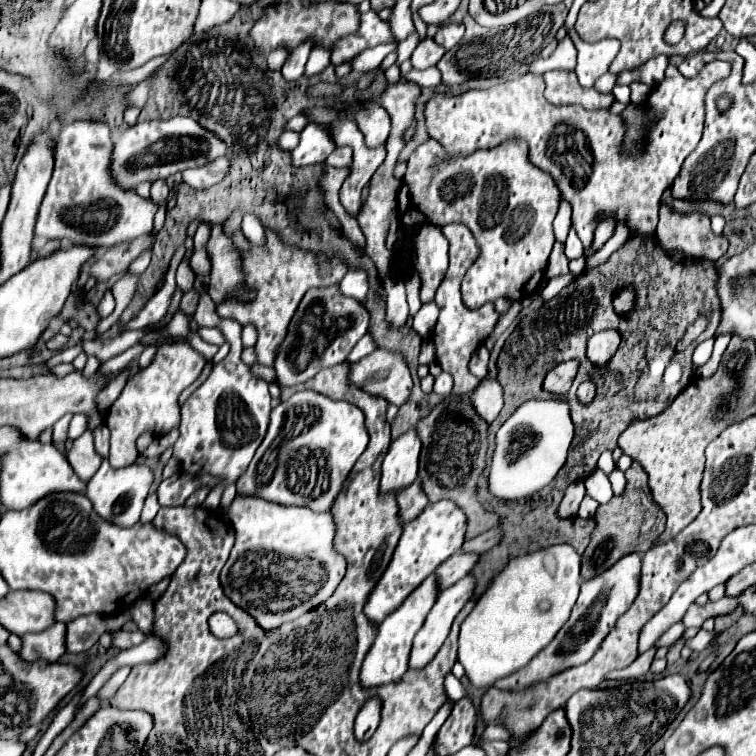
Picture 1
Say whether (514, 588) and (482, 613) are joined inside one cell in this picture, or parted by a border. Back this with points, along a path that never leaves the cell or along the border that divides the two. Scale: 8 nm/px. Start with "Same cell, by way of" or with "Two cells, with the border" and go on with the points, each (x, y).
Same cell, by way of (499, 600)

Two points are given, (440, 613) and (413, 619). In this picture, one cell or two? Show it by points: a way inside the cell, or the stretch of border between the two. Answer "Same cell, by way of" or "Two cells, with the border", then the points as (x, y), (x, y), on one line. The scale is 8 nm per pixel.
Two cells, with the border (408, 671), (409, 656), (414, 637), (423, 627), (426, 617), (435, 605), (440, 591)

